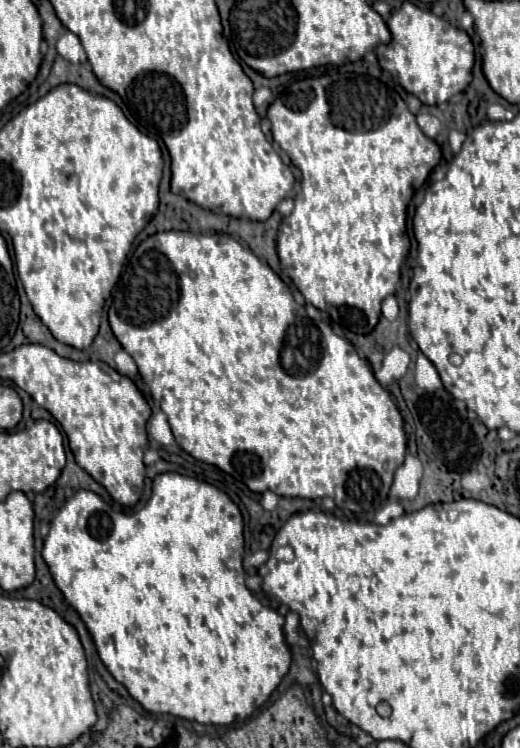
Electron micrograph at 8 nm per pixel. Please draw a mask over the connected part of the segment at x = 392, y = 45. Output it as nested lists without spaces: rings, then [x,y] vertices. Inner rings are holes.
[[[404,1],[388,19],[392,41],[376,47],[380,67],[400,79],[400,85],[416,95],[424,105],[438,105],[462,93],[472,81],[474,45],[466,31],[452,27],[446,19]]]

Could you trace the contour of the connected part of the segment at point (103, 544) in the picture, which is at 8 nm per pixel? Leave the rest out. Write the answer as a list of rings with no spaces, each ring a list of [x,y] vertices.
[[[180,473],[156,475],[152,485],[152,497],[140,511],[112,511],[112,505],[106,503],[100,495],[84,489],[78,491],[66,501],[66,505],[54,517],[50,533],[44,539],[44,551],[42,551],[42,557],[48,563],[48,569],[58,589],[64,593],[66,601],[78,611],[78,615],[86,623],[88,631],[92,633],[98,655],[112,673],[112,677],[120,681],[146,711],[170,713],[204,725],[230,725],[250,717],[258,707],[262,707],[268,701],[268,697],[278,687],[278,683],[282,681],[282,677],[288,673],[290,667],[290,649],[282,631],[284,617],[274,609],[264,607],[260,599],[256,599],[252,591],[246,587],[242,555],[244,555],[244,519],[238,505],[218,487]]]

